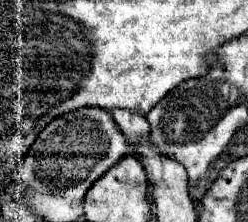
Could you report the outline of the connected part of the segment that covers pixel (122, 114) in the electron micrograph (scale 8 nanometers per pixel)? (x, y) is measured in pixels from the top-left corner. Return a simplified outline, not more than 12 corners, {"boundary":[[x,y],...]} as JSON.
{"boundary":[[111,111],[117,127],[129,139],[135,153],[137,139],[149,137],[149,123],[143,115]]}

